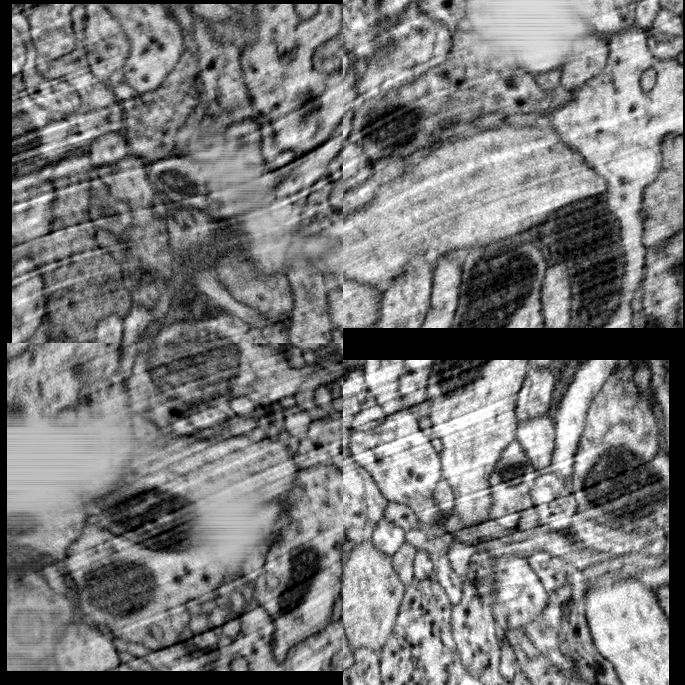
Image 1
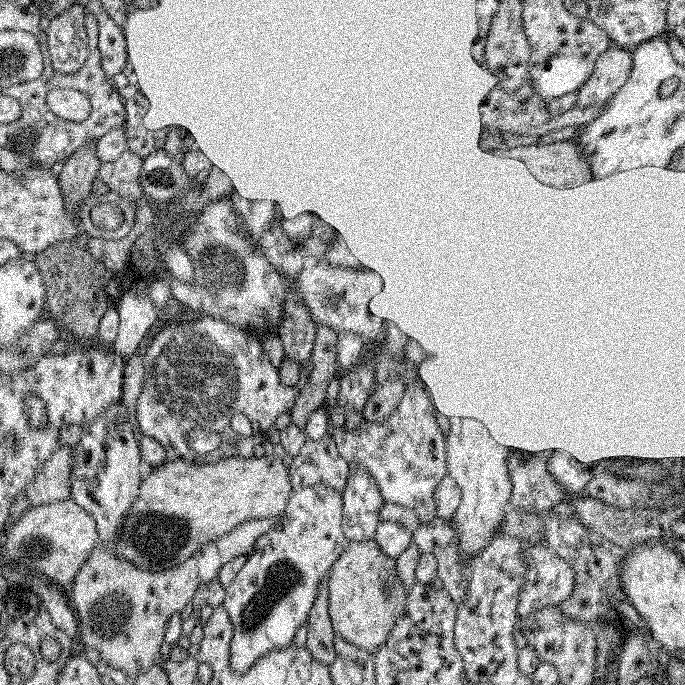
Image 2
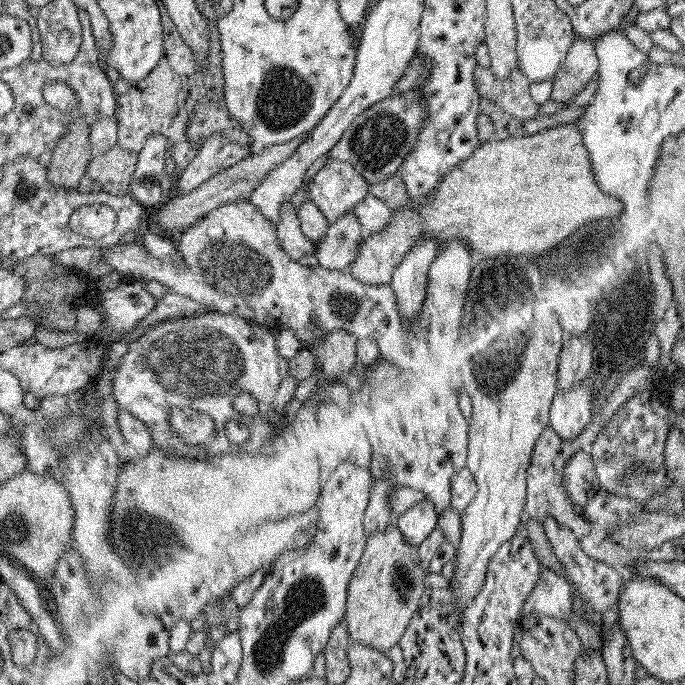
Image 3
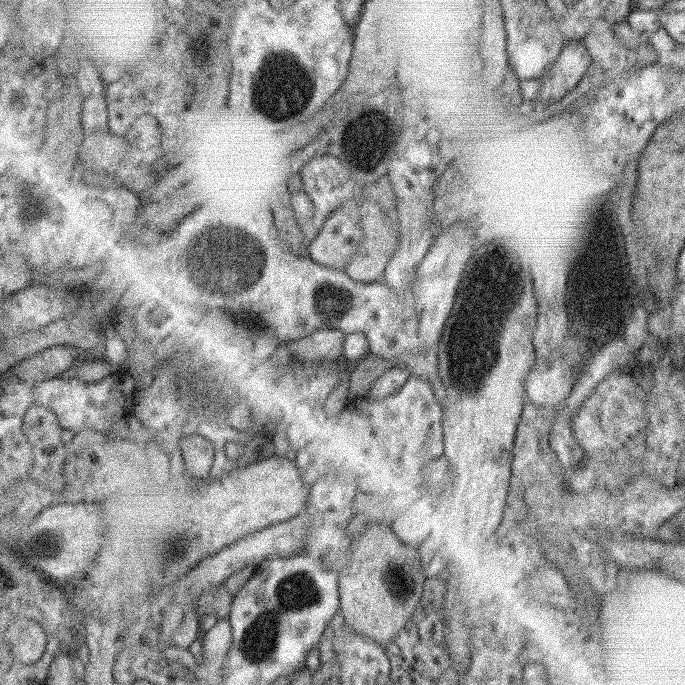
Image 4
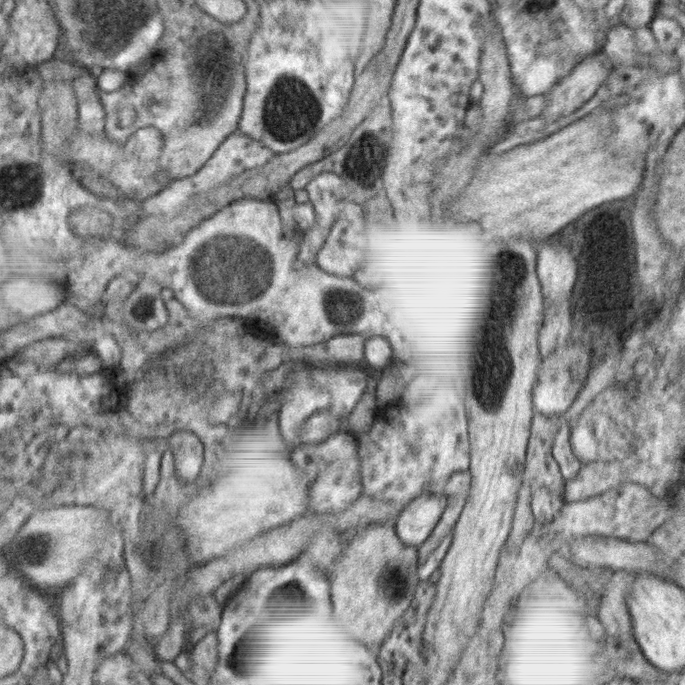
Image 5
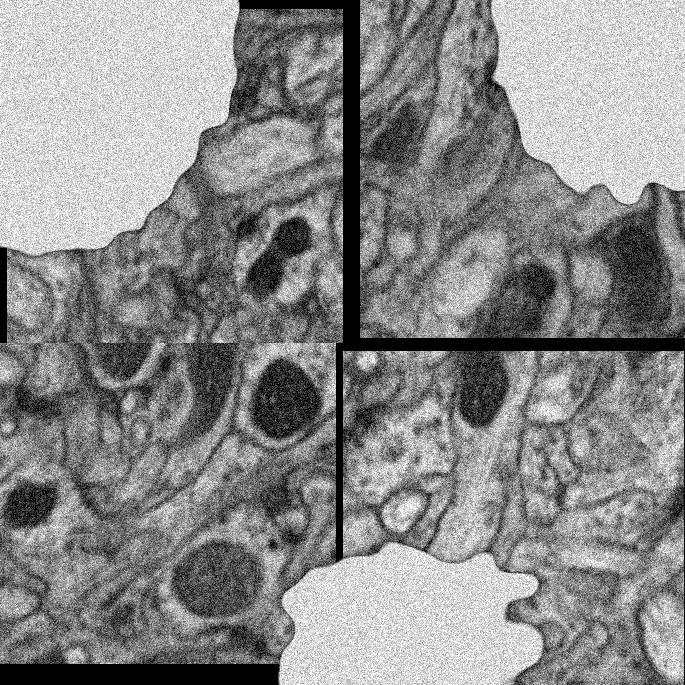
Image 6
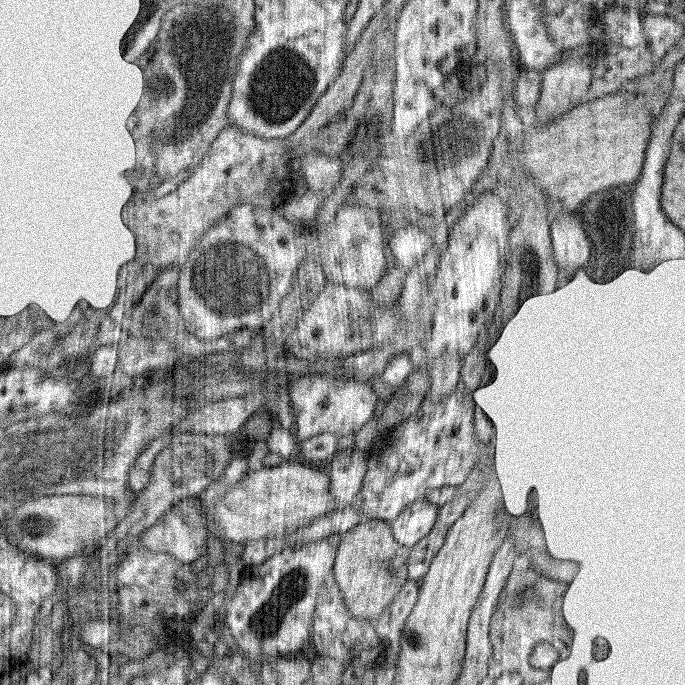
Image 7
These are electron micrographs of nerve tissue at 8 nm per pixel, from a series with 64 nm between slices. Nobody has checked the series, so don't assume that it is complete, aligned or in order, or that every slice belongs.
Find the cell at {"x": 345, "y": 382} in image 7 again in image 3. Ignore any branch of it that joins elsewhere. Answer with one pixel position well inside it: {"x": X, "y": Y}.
{"x": 308, "y": 433}

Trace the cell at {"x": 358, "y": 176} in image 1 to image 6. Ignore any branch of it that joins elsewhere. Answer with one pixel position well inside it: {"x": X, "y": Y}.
{"x": 321, "y": 493}

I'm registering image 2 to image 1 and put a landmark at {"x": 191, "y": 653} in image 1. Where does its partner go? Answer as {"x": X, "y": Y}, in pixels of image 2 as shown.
{"x": 166, "y": 669}

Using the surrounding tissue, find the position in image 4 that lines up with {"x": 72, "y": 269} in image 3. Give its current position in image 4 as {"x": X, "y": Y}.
{"x": 97, "y": 287}

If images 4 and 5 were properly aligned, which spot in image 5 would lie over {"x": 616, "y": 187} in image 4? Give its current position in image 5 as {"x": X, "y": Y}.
{"x": 632, "y": 193}

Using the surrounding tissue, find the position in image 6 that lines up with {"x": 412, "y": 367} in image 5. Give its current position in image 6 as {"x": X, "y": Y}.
{"x": 398, "y": 379}

